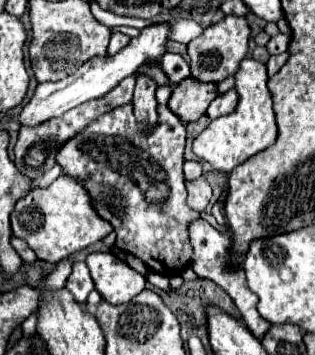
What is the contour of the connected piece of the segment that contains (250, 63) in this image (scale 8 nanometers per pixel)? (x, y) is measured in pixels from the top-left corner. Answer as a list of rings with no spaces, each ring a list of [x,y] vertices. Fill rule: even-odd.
[[[243,59],[235,73],[235,89],[239,93],[239,105],[235,113],[213,119],[205,131],[193,141],[193,153],[207,161],[213,169],[231,173],[237,165],[253,157],[255,153],[271,147],[277,139],[277,121],[273,113],[271,93],[267,89],[267,69],[255,59]]]

